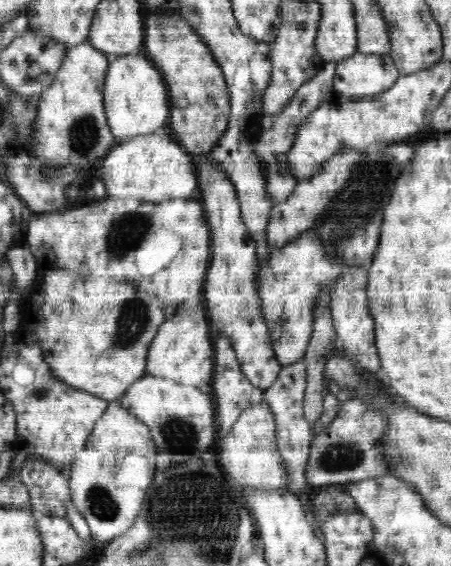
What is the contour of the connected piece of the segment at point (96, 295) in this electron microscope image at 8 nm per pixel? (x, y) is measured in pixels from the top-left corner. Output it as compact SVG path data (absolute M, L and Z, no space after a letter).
M50 268L41 271L38 297L32 308L36 317L36 340L42 348L44 360L58 380L76 389L82 389L106 401L118 400L136 380L146 375L146 357L157 329L163 324L162 300L142 289L118 280L82 276L68 269Z

